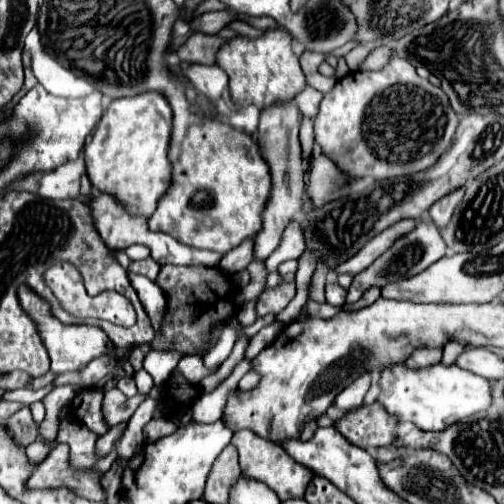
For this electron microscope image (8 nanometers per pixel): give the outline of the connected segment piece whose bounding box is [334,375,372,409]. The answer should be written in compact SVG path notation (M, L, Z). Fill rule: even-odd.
M360 375L350 387L346 387L334 401L334 407L340 407L340 409L352 409L352 407L358 407L362 405L364 401L364 395L370 387L370 381L372 381L372 375Z

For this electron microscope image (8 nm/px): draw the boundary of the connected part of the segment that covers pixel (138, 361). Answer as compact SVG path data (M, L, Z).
M142 345L142 347L134 347L134 349L130 351L130 357L128 357L128 359L130 359L132 367L134 367L134 373L142 369L142 357L144 357L148 351L150 351L150 347L148 347L148 345Z

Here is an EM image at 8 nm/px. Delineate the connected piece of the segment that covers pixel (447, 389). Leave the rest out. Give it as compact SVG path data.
M404 363L386 367L386 371L380 371L378 387L380 395L376 401L380 401L382 407L398 419L398 423L410 421L422 431L442 431L462 421L464 417L470 417L472 413L488 409L492 403L492 387L488 379L464 371L456 365L448 367L442 363L424 369L408 369Z

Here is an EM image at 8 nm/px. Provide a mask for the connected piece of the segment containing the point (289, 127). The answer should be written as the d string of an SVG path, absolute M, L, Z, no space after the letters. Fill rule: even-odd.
M292 103L274 105L260 113L258 147L270 167L272 189L270 189L270 203L266 205L266 211L262 211L262 231L256 237L254 259L266 259L278 247L286 223L300 217L302 213L302 193L304 193L306 171L302 167L302 157L300 157L298 129L300 129L300 111Z

